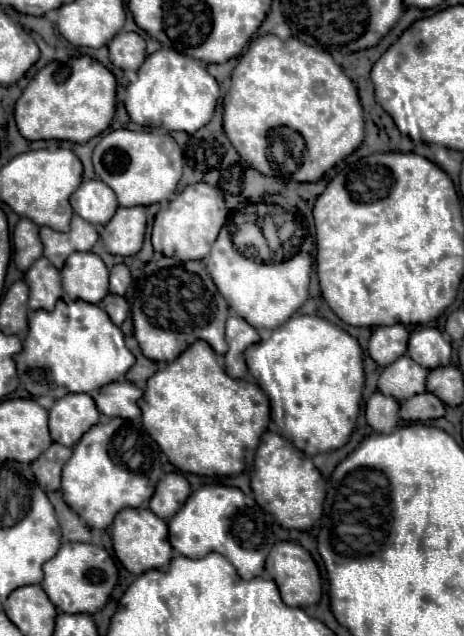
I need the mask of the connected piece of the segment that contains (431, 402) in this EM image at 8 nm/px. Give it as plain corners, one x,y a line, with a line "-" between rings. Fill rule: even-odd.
428,391
400,403
400,417
404,421
430,421
444,417
444,411
446,411
444,403
438,401
438,397
434,397

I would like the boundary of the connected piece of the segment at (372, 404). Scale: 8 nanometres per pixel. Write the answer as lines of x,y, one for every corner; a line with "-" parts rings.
376,391
366,401
366,421
378,433
392,433
398,425
398,401

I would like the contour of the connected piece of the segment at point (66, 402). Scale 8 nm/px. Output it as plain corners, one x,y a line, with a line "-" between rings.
68,393
50,409
50,435
56,443
72,447
82,433
100,421
94,399
88,393

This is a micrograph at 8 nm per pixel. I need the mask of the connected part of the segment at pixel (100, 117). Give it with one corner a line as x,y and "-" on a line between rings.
76,57
68,63
52,61
42,67
22,91
14,107
20,133
30,139
58,139
86,143
106,131
116,111
116,77
92,57

